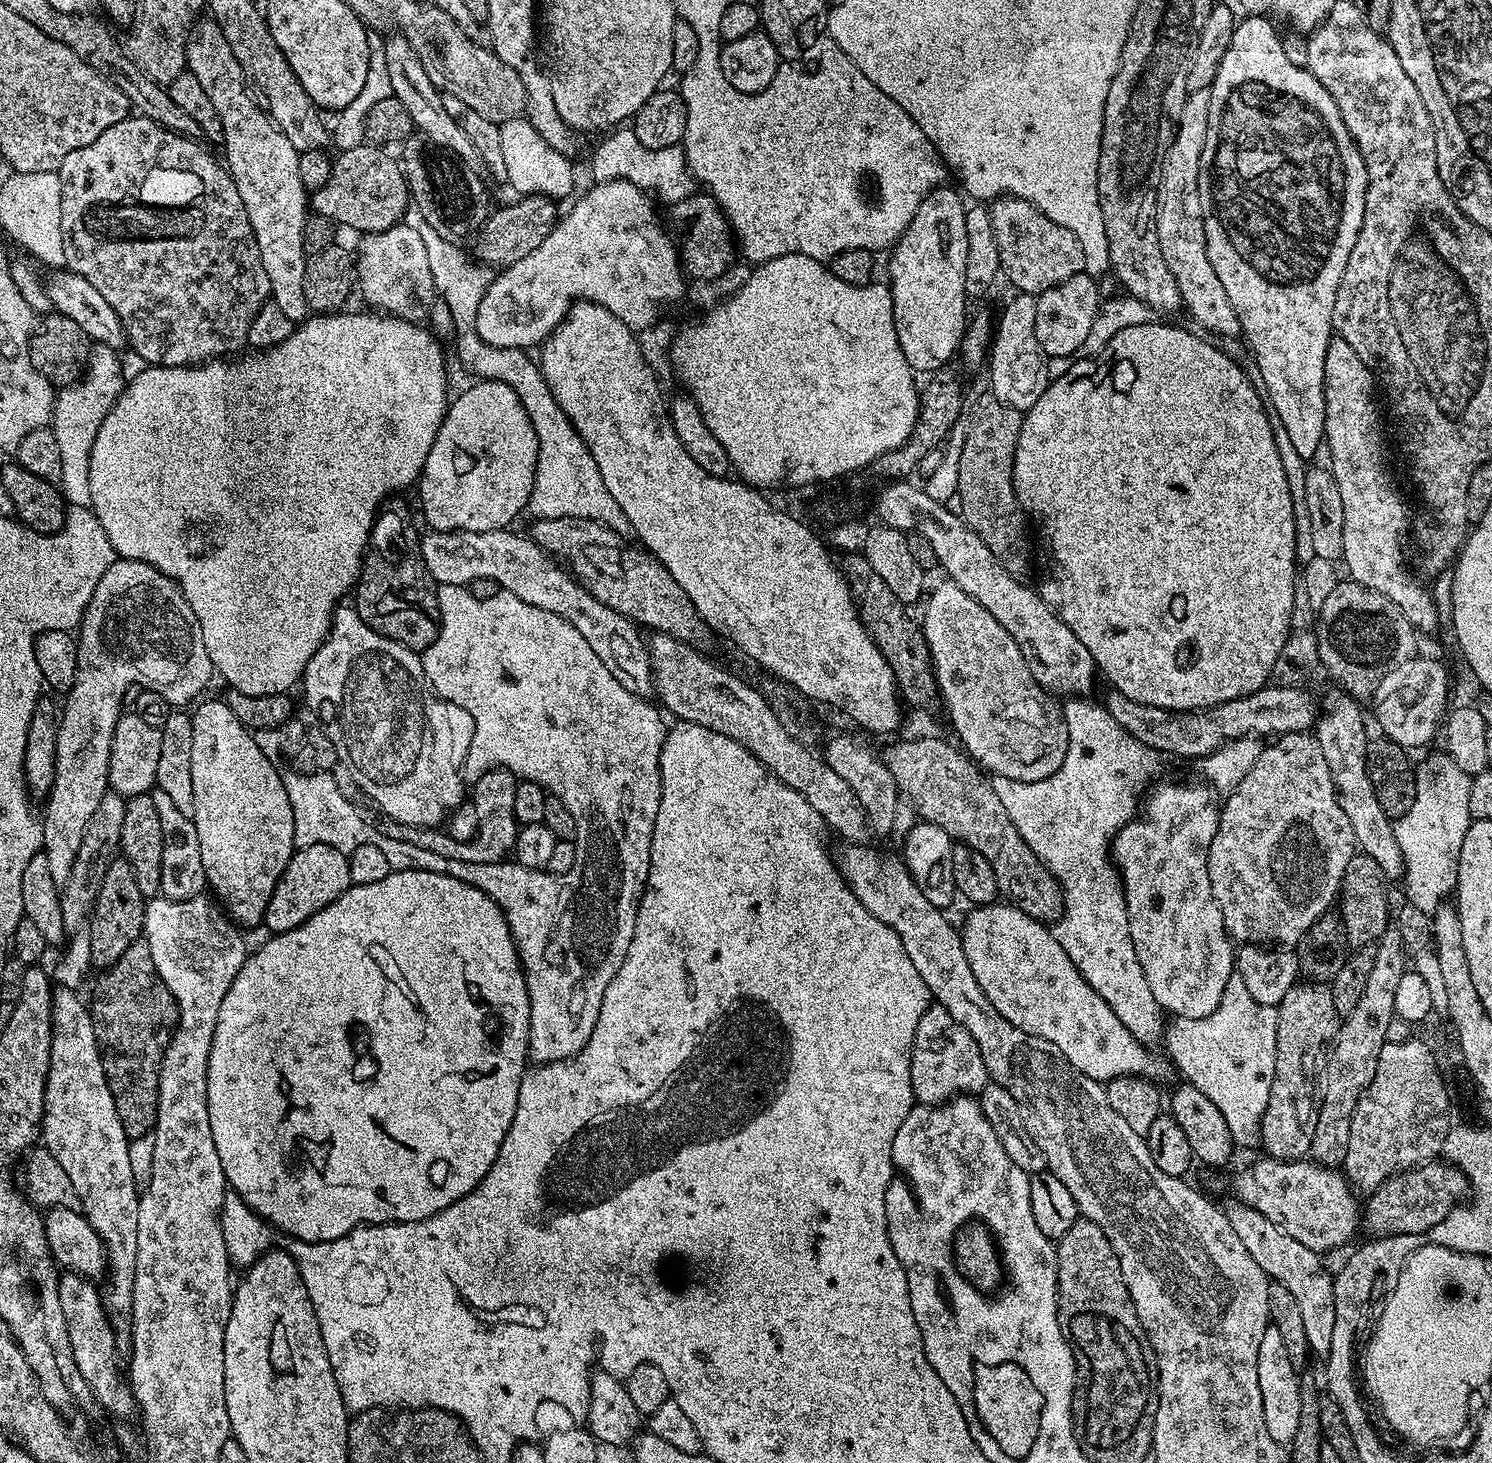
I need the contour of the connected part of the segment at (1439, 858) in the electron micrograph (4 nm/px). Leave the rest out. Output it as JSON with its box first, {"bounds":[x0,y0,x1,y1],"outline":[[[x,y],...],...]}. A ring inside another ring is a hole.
{"bounds":[1394,750,1473,913],"outline":[[[1443,750],[1426,757],[1421,764],[1419,761],[1416,768],[1414,806],[1395,821],[1394,827],[1404,859],[1402,885],[1408,891],[1406,900],[1418,906],[1418,910],[1435,913],[1436,904],[1443,905],[1443,900],[1453,895],[1462,838],[1466,838],[1466,830],[1473,821],[1470,814],[1471,785],[1472,777],[1458,770]]]}

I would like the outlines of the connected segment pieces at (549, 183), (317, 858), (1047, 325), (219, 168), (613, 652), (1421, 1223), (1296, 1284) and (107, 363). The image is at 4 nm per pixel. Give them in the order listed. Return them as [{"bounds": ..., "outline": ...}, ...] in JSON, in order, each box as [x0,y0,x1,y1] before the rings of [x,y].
[{"bounds":[500,118,576,198],"outline":[[[513,118],[500,124],[502,134],[502,159],[506,162],[507,183],[512,184],[516,194],[520,196],[551,196],[561,198],[572,192],[572,183],[576,176],[572,173],[573,161],[563,156],[534,126],[527,118]]]},{"bounds":[263,844,352,934],"outline":[[[325,844],[296,848],[282,878],[278,878],[278,886],[274,886],[274,894],[266,906],[263,924],[273,934],[294,930],[294,926],[302,926],[302,922],[318,914],[318,910],[330,906],[330,902],[337,900],[352,885],[345,853]]]},{"bounds":[1034,274,1101,357],"outline":[[[1087,274],[1066,278],[1066,282],[1039,293],[1036,296],[1034,334],[1045,357],[1072,355],[1075,357],[1079,353],[1082,342],[1086,342],[1086,334],[1090,334],[1094,314],[1098,314],[1101,303],[1099,283]]]},{"bounds":[60,114,270,368],"outline":[[[129,114],[122,122],[110,126],[110,130],[102,130],[102,134],[98,134],[90,146],[70,150],[60,164],[63,263],[68,263],[65,264],[67,271],[86,278],[86,282],[90,282],[90,286],[94,286],[94,290],[98,290],[98,294],[102,294],[102,298],[114,306],[114,313],[121,319],[127,336],[127,347],[133,348],[148,366],[186,368],[239,353],[239,348],[245,347],[248,339],[250,322],[254,322],[260,307],[270,300],[270,278],[266,278],[266,270],[262,270],[262,258],[258,254],[250,218],[246,214],[246,206],[242,206],[236,183],[232,181],[227,167],[221,161],[219,164],[203,146],[199,139],[179,136],[150,118]]]},{"bounds":[420,530,654,697],"outline":[[[516,530],[498,532],[425,531],[420,541],[420,549],[422,558],[426,562],[426,570],[430,570],[437,585],[463,584],[467,586],[474,578],[494,578],[494,582],[498,582],[503,591],[522,598],[522,602],[530,602],[530,606],[538,606],[542,610],[550,610],[554,614],[558,614],[566,622],[570,622],[570,626],[574,626],[574,630],[578,630],[578,634],[582,634],[582,638],[586,638],[586,642],[590,642],[590,650],[594,650],[594,654],[598,654],[598,658],[602,658],[606,670],[610,670],[610,674],[614,674],[614,678],[618,678],[618,682],[622,682],[622,686],[626,686],[626,690],[630,690],[638,696],[647,697],[653,691],[654,685],[648,649],[645,641],[643,639],[640,641],[641,629],[622,613],[610,610],[610,606],[598,602],[598,598],[594,598],[563,563],[557,562],[549,556],[531,538],[527,535],[519,536],[518,533],[512,531]]]},{"bounds":[1362,1162,1470,1237],"outline":[[[1447,1162],[1420,1164],[1390,1177],[1382,1186],[1367,1197],[1362,1208],[1362,1228],[1372,1236],[1411,1236],[1423,1237],[1452,1208],[1457,1207],[1469,1195],[1470,1185],[1464,1171]]]},{"bounds":[1227,1202,1335,1353],"outline":[[[1239,1202],[1233,1203],[1233,1205],[1233,1208],[1229,1207],[1227,1209],[1227,1214],[1230,1218],[1230,1226],[1234,1226],[1234,1234],[1238,1234],[1238,1239],[1242,1241],[1242,1246],[1246,1246],[1247,1252],[1250,1253],[1250,1258],[1254,1258],[1254,1262],[1258,1262],[1258,1266],[1262,1266],[1264,1273],[1275,1283],[1285,1285],[1286,1290],[1290,1291],[1290,1294],[1294,1294],[1294,1298],[1298,1298],[1298,1310],[1302,1310],[1302,1323],[1306,1326],[1309,1349],[1313,1353],[1328,1353],[1334,1338],[1335,1281],[1334,1277],[1328,1273],[1327,1266],[1320,1261],[1323,1259],[1314,1250],[1310,1250],[1310,1246],[1302,1246],[1302,1242],[1297,1242],[1295,1238],[1290,1238],[1290,1234],[1286,1234],[1286,1230],[1274,1226],[1274,1222],[1270,1222],[1270,1218],[1258,1214],[1258,1210]]]},{"bounds":[50,344,126,507],"outline":[[[96,344],[92,355],[88,357],[88,366],[79,380],[63,385],[56,392],[56,403],[52,406],[50,427],[58,441],[58,450],[62,457],[62,478],[59,489],[65,501],[71,507],[89,507],[90,494],[90,458],[94,450],[94,438],[98,438],[98,429],[106,414],[114,406],[126,383],[124,368],[120,365],[118,352],[105,344]]]}]

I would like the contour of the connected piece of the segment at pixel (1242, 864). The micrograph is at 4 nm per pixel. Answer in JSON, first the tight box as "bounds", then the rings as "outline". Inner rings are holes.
{"bounds":[1208,732,1358,946],"outline":[[[1287,732],[1285,736],[1275,737],[1269,746],[1261,747],[1258,762],[1250,766],[1250,774],[1238,782],[1233,792],[1227,793],[1225,802],[1220,808],[1220,825],[1214,834],[1214,842],[1210,842],[1208,851],[1208,869],[1210,870],[1210,886],[1214,890],[1214,898],[1222,910],[1224,925],[1229,937],[1237,945],[1258,944],[1261,946],[1295,946],[1302,937],[1318,922],[1323,912],[1329,911],[1337,903],[1340,894],[1340,879],[1350,866],[1350,858],[1357,855],[1358,845],[1354,838],[1354,830],[1350,830],[1350,818],[1340,805],[1340,797],[1336,794],[1336,787],[1330,778],[1330,766],[1326,766],[1326,758],[1322,758],[1322,746],[1318,746],[1315,735],[1307,732]]]}

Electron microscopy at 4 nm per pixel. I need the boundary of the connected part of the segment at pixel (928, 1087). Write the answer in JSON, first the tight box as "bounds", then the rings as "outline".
{"bounds":[908,1003,989,1104],"outline":[[[929,1003],[928,1009],[918,1022],[918,1030],[914,1030],[914,1042],[910,1045],[908,1057],[908,1086],[916,1104],[947,1104],[961,1094],[978,1094],[989,1083],[986,1062],[982,1062],[982,1050],[978,1050],[978,1042],[941,1004]]]}

